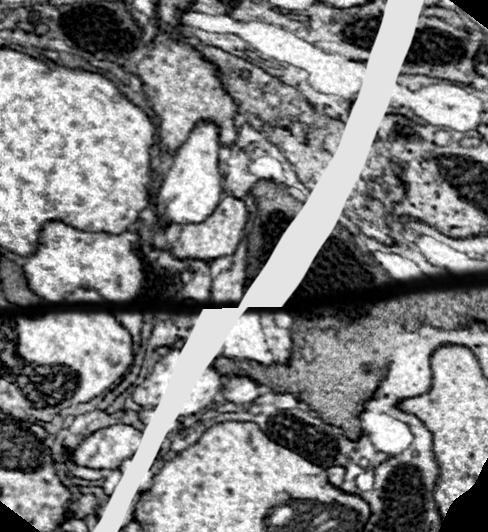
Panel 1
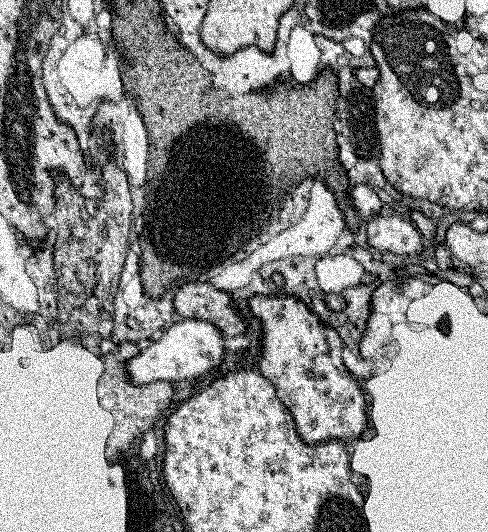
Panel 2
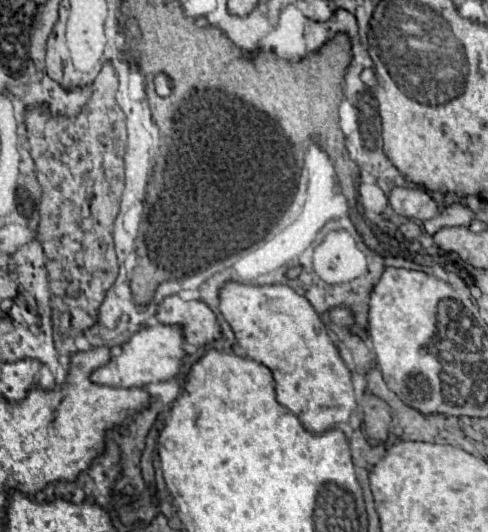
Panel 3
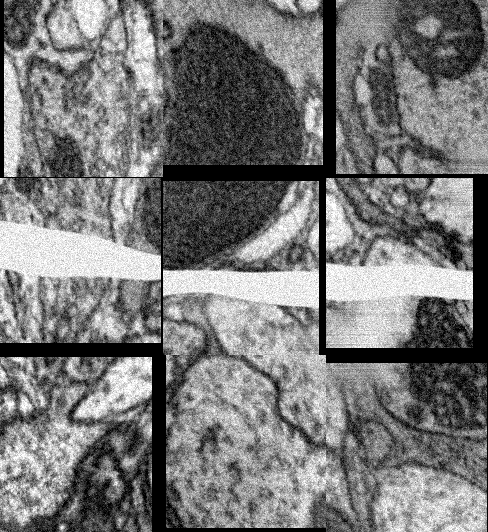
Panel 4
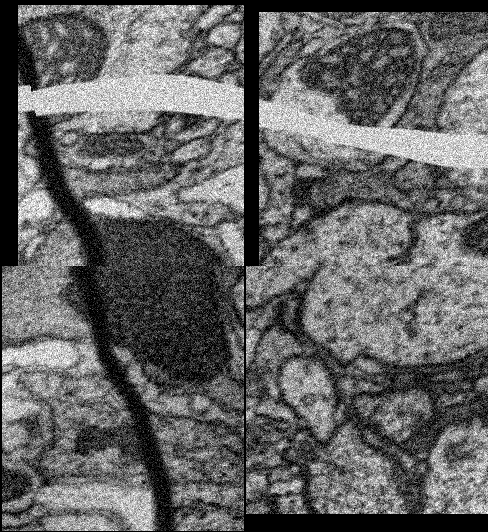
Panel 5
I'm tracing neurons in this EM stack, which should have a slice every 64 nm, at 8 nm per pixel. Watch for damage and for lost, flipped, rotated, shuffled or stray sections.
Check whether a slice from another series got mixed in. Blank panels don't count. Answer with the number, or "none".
none

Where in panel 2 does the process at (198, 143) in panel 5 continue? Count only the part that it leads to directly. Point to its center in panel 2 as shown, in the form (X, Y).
(367, 202)

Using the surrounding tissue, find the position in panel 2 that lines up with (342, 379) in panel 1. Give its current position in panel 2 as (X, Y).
(294, 128)

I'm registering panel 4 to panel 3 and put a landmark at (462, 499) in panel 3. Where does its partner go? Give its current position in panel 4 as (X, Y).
(458, 528)

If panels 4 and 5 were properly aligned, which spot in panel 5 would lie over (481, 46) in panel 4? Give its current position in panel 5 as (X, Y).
(82, 15)

